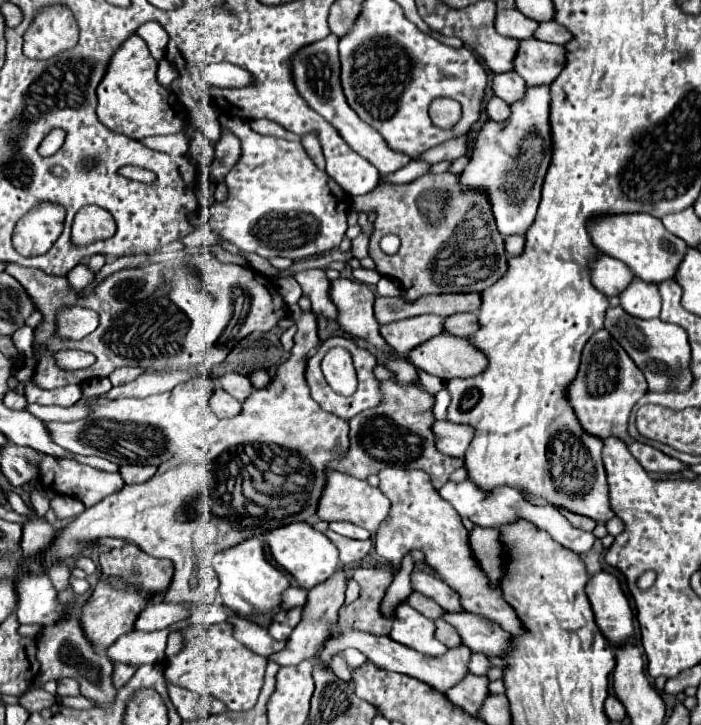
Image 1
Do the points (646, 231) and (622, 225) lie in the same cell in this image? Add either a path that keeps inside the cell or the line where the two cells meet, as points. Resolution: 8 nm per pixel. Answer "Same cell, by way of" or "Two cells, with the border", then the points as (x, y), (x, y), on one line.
Same cell, by way of (642, 223)

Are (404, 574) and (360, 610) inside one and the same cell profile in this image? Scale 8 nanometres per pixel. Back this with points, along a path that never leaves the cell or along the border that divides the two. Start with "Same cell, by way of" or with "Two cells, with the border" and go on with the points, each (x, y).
Two cells, with the border (394, 614), (387, 617), (383, 615), (381, 609), (388, 588), (395, 581), (397, 568)

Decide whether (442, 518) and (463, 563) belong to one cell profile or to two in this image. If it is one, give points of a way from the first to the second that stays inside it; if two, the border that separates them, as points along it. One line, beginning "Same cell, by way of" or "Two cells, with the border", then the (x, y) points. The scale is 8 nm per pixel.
Same cell, by way of (436, 540)

